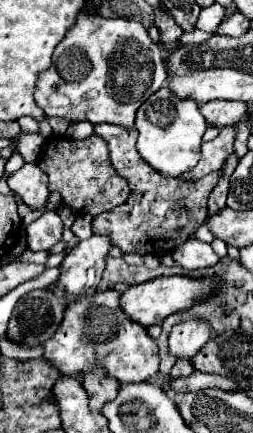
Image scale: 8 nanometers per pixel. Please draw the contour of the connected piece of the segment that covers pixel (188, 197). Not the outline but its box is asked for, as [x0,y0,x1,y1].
[93,124,221,254]

